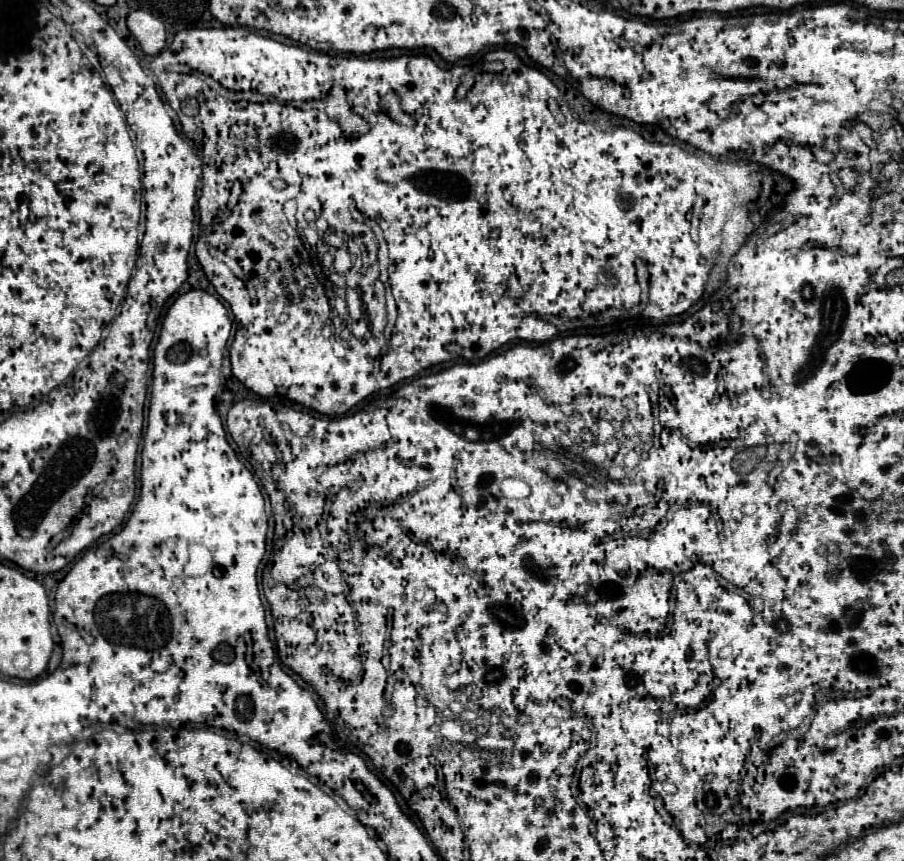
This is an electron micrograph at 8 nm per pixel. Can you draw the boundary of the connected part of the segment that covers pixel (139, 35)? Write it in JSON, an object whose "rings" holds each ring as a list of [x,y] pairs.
{"rings":[[[135,10],[127,18],[131,34],[137,38],[145,54],[159,54],[165,48],[165,26],[159,18],[145,10]]]}

